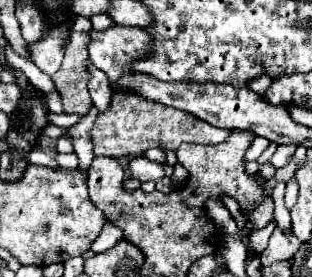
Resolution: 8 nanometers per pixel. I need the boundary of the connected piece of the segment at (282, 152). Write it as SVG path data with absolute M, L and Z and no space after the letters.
M293 144L279 145L269 162L274 166L274 168L281 168L289 163L289 160L294 155L295 151L296 146Z

